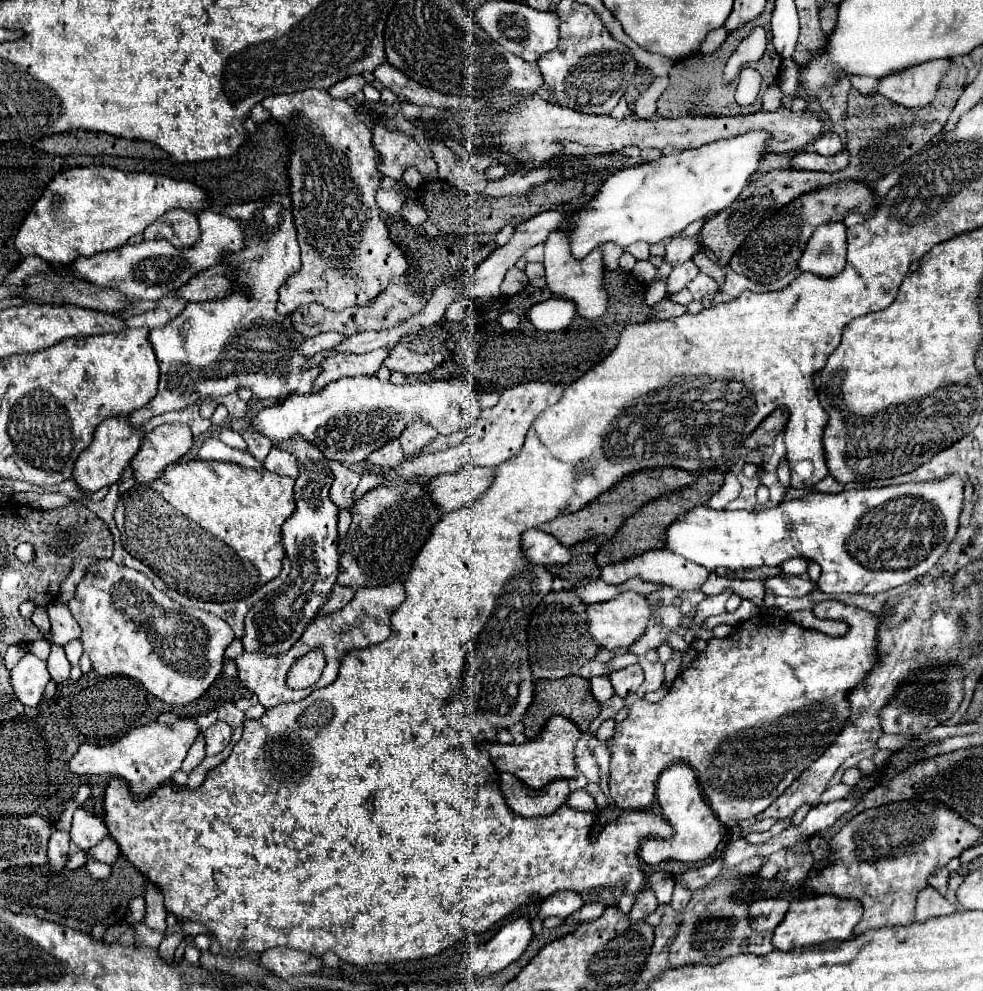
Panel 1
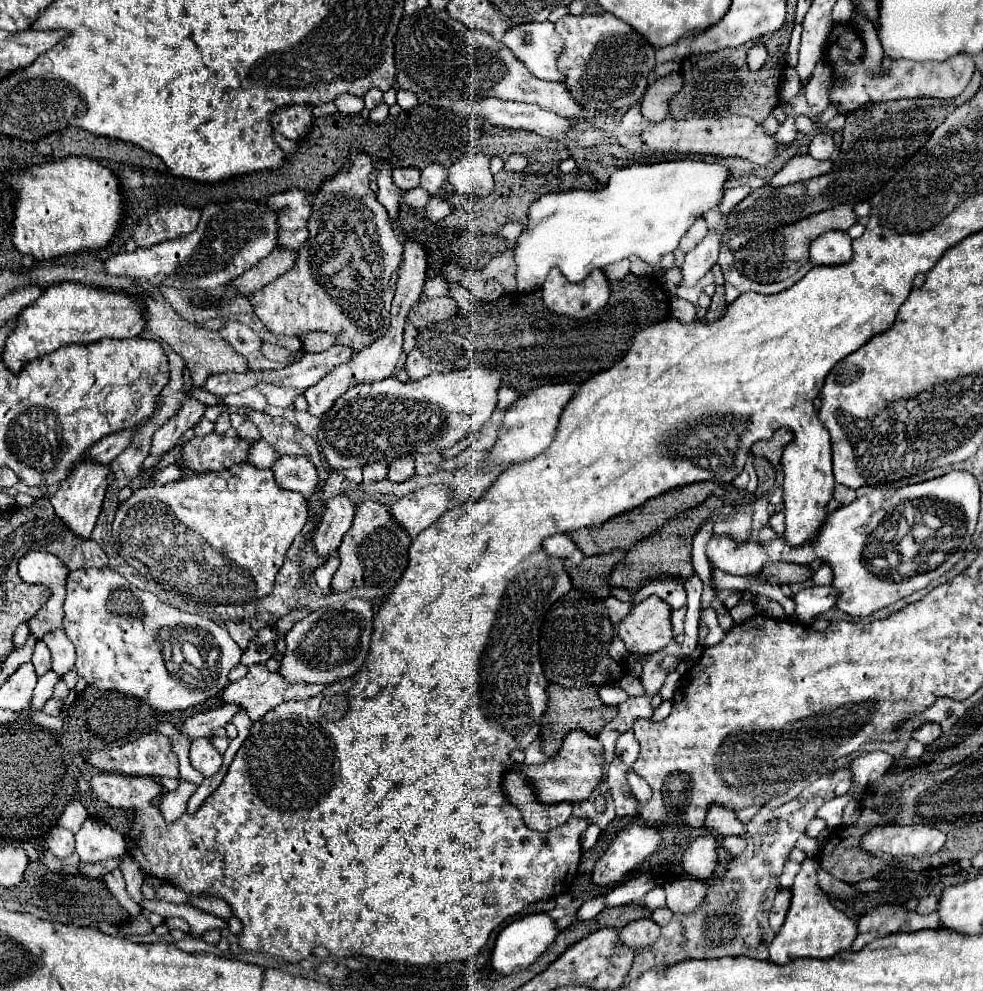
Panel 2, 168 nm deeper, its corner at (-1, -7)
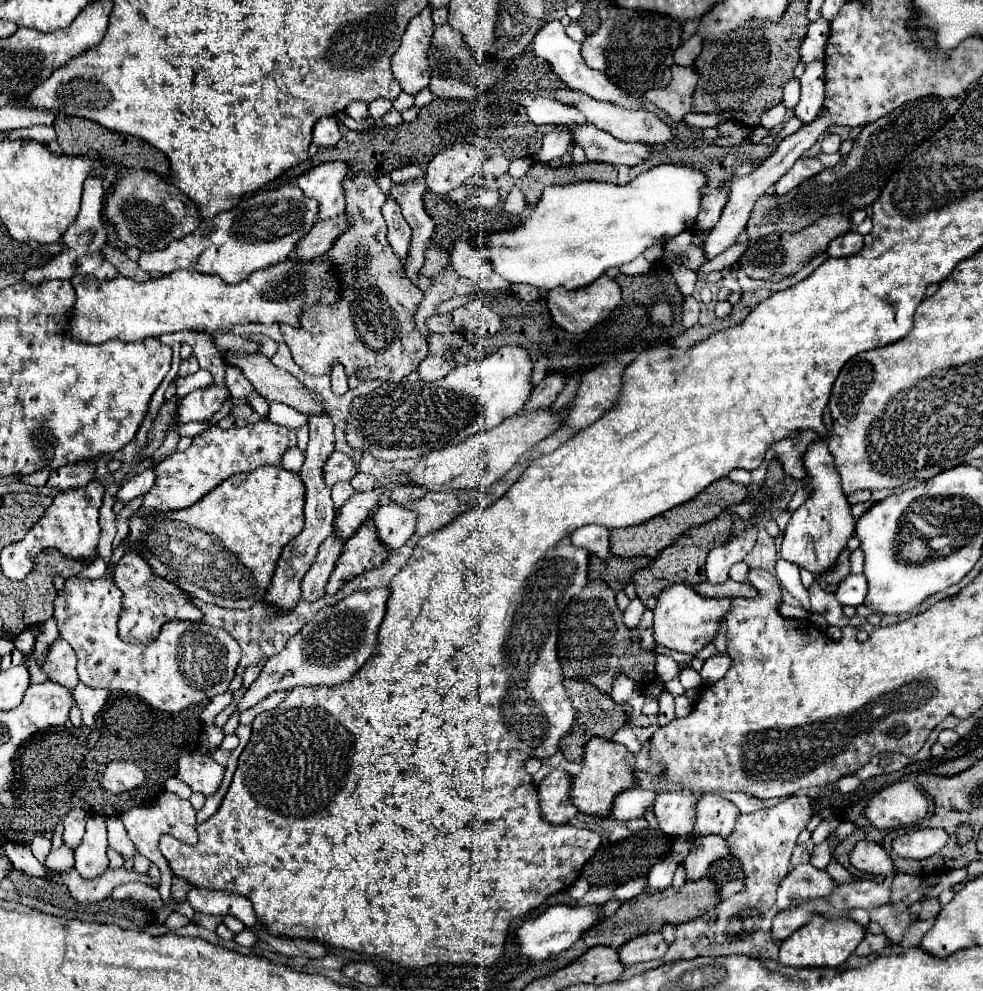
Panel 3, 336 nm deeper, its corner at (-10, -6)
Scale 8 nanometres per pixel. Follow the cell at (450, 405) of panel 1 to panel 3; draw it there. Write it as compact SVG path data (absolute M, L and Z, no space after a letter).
M502 347L498 353L488 355L480 361L458 365L450 375L440 381L404 381L398 385L382 385L376 391L356 397L352 401L346 439L352 447L370 451L376 459L398 461L398 459L418 459L434 449L456 445L466 441L478 431L492 429L500 425L506 417L516 415L524 409L524 401L532 395L532 371L534 363L526 349L522 347Z

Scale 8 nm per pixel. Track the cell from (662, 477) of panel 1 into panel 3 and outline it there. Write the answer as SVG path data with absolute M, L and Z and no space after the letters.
M724 477L724 479L708 485L708 489L704 489L704 493L700 493L696 499L692 499L684 505L678 505L676 509L670 509L668 513L654 517L652 521L646 521L636 527L614 529L612 531L612 553L620 555L620 557L638 557L638 555L656 557L662 549L672 545L690 527L698 527L698 525L704 525L704 523L716 519L724 509L742 503L746 499L746 495L748 495L748 489L744 485L732 483L728 477Z

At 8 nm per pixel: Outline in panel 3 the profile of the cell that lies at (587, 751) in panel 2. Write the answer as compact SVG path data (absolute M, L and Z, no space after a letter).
M594 737L586 745L582 765L584 765L584 769L580 771L580 775L576 775L576 779L572 783L570 803L576 805L580 813L604 819L612 811L612 801L614 801L616 793L622 793L624 789L630 789L636 785L634 755L624 745L618 745L618 743L602 739L602 737Z

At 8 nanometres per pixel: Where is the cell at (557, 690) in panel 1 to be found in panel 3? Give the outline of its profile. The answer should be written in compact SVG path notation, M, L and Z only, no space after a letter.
M566 679L564 681L568 695L572 697L572 705L578 709L578 719L576 725L572 725L570 733L566 737L562 737L560 741L560 751L564 753L564 757L572 763L580 763L584 759L584 745L592 739L592 737L604 737L604 739L612 739L614 731L618 731L630 717L632 707L628 703L618 705L612 701L610 695L602 693L600 689L596 689L594 685L588 685L584 681L572 681Z

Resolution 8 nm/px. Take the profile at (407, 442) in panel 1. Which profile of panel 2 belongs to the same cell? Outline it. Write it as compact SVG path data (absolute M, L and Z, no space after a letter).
M407 454L407 456L397 458L397 460L391 462L387 478L391 482L403 482L403 480L407 480L413 474L415 474L415 458L411 454Z

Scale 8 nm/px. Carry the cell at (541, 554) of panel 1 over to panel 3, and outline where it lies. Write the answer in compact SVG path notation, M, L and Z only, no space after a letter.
M588 525L580 527L572 533L572 543L578 547L588 549L590 553L598 555L600 559L610 557L610 529L602 525Z

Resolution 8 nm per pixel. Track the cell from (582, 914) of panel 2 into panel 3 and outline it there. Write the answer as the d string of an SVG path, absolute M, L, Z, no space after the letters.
M646 875L634 877L634 879L630 879L628 883L624 883L624 885L620 885L620 887L616 889L616 897L618 897L620 901L628 901L628 899L640 895L644 887L646 887Z

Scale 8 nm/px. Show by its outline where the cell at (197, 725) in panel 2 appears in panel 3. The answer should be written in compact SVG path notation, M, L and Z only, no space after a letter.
M370 589L352 593L336 605L318 611L316 617L298 635L294 635L278 655L268 659L260 677L240 699L238 711L256 705L274 691L290 691L300 685L336 685L340 681L348 681L348 677L352 677L376 649L376 635L388 597L390 589Z

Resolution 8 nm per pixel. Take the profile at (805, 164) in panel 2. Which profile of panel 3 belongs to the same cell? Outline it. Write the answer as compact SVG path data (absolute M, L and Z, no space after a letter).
M802 157L794 163L794 167L776 183L776 193L778 195L786 195L790 189L798 187L802 181L814 177L816 173L820 173L824 169L824 165L818 159L810 159L810 157Z

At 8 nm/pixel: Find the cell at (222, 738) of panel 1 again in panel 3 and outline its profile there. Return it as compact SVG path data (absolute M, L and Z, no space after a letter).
M190 753L180 757L176 777L184 781L194 793L202 793L204 797L210 797L212 793L216 793L216 789L222 783L224 767L218 765L212 757Z

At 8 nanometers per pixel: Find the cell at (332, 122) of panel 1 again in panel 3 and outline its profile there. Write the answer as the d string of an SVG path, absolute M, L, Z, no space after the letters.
M360 173L358 177L348 177L344 181L344 189L346 189L346 213L352 219L352 229L340 235L334 247L324 255L328 263L340 269L340 277L342 277L340 301L336 307L314 305L312 309L304 311L302 315L304 321L300 329L294 329L290 325L280 325L280 331L284 335L284 341L296 365L310 375L316 377L328 375L332 367L340 363L344 365L348 377L356 375L360 381L378 379L386 383L400 383L404 381L404 377L416 371L418 363L428 355L428 337L422 335L414 323L414 315L424 299L424 293L416 285L412 285L400 261L390 249L390 243L386 239L386 223L382 217L382 205L386 201L386 195L380 191L374 177L368 177L364 173Z

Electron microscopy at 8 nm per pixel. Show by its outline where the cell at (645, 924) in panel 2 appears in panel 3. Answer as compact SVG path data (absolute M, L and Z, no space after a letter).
M646 933L642 937L636 937L628 943L624 943L618 949L618 957L622 965L634 965L634 963L644 963L644 961L652 961L652 959L660 959L664 957L668 945L662 937L662 933Z

